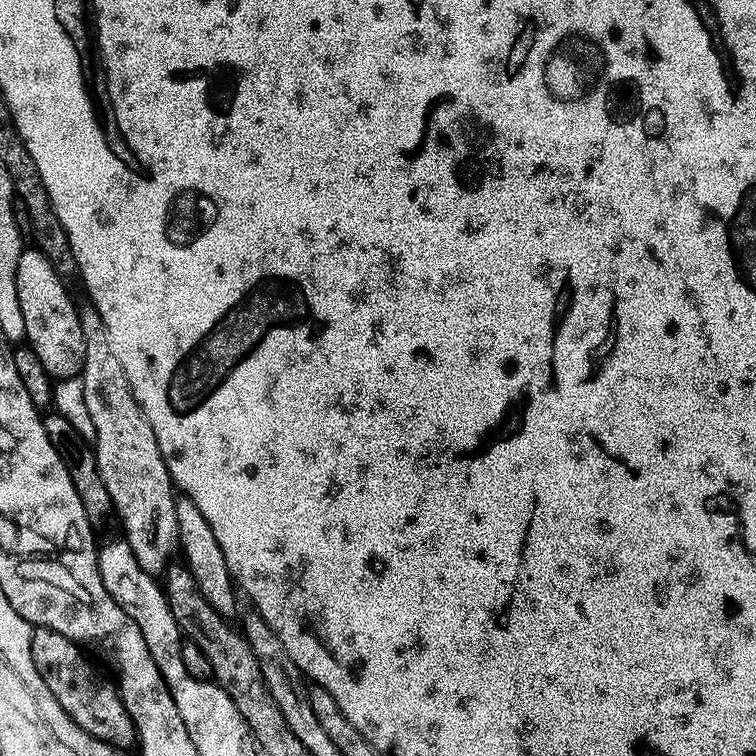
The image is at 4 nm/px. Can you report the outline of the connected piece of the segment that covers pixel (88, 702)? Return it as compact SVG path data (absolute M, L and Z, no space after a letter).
M33 627L30 650L34 666L50 694L54 694L58 706L62 706L62 710L66 710L86 734L121 750L136 744L136 727L122 702L119 688L84 657L86 652L81 645L49 628Z

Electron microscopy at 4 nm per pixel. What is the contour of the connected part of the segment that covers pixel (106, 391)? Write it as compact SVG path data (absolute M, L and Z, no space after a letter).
M90 302L81 303L78 311L84 339L84 364L80 367L78 377L82 382L87 413L90 414L94 424L96 435L94 447L98 470L102 474L102 482L106 482L106 490L112 499L114 516L120 519L120 524L124 527L123 539L128 541L130 550L134 550L134 558L138 558L138 566L142 566L142 570L146 570L152 576L159 577L168 565L173 563L180 546L176 514L178 492L162 458L162 450L158 450L158 438L154 438L154 430L150 430L150 422L130 390L126 370L122 370L122 362L114 358L110 334L106 334L106 322L102 322L98 310Z

